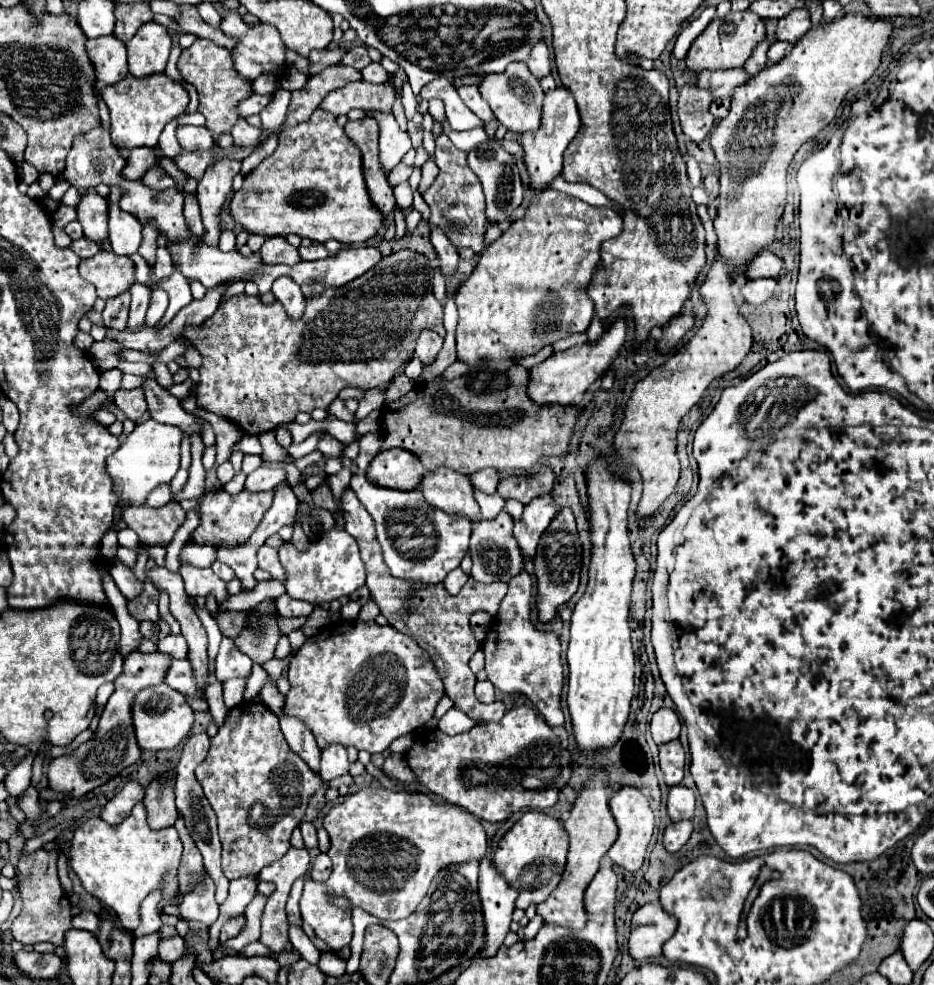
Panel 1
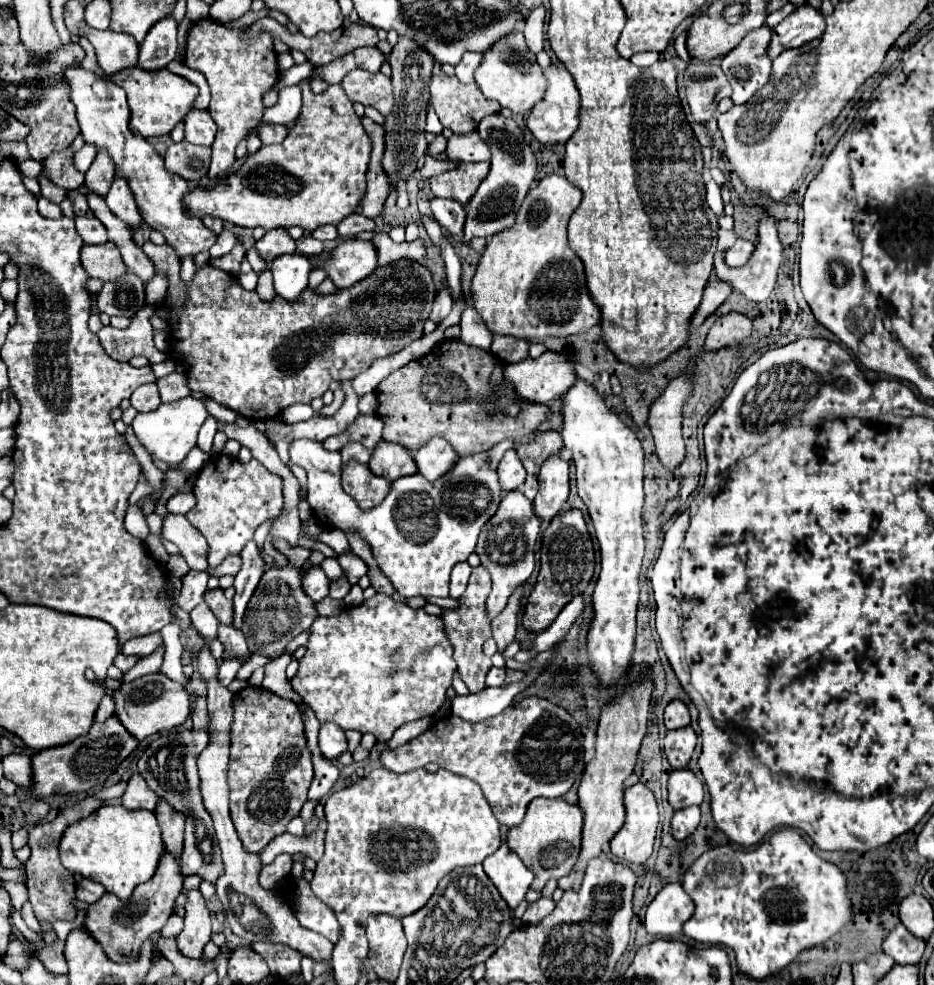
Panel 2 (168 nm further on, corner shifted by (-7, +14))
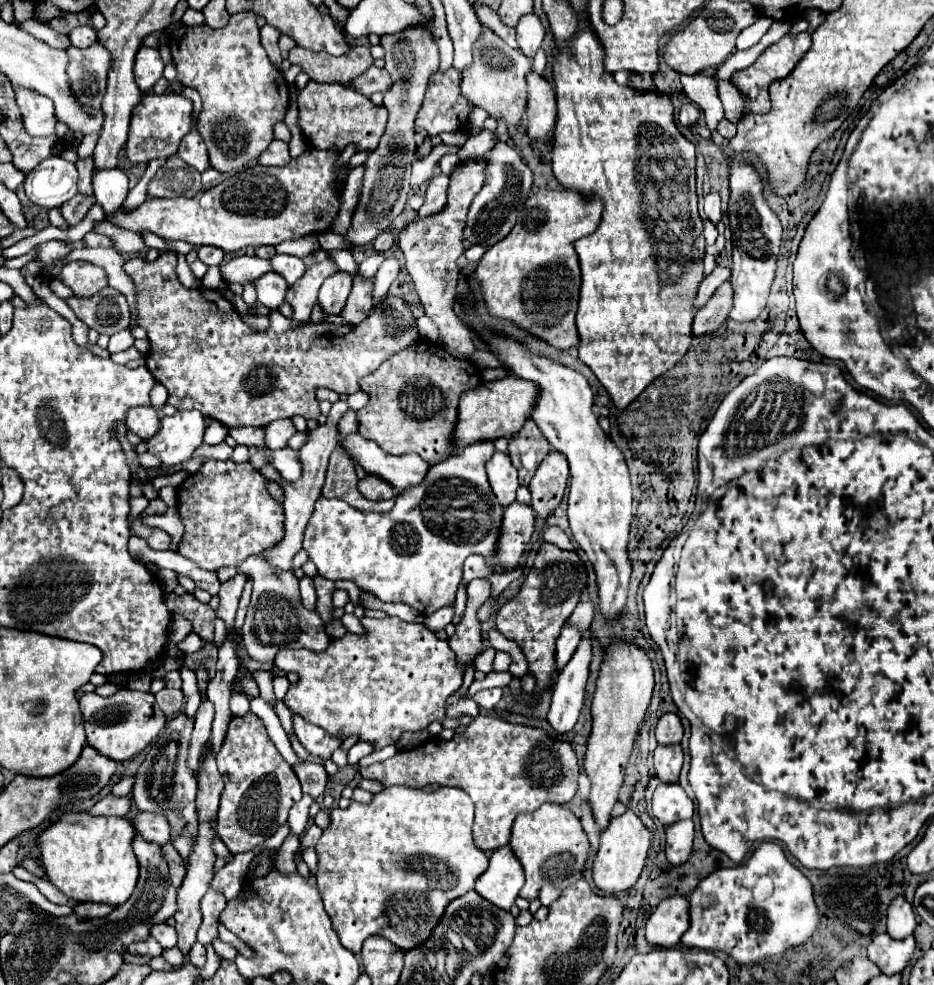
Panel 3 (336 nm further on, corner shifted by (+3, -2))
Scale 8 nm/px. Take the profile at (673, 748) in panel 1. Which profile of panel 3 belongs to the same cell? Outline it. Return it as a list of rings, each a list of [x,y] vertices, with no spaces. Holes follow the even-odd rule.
[[[678,744],[676,746],[658,746],[654,750],[654,768],[662,782],[678,782],[682,762],[684,762],[684,754]]]

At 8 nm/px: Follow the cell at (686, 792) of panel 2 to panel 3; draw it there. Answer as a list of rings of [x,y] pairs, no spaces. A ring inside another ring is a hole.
[[[660,784],[652,796],[652,812],[664,824],[692,818],[694,804],[680,784]]]

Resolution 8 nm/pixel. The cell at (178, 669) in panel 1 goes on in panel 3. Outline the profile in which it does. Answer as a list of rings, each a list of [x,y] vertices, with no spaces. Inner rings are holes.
[[[163,688],[160,694],[156,694],[156,702],[162,708],[162,712],[172,718],[176,712],[182,710],[182,704],[185,703],[185,696],[181,689]]]

